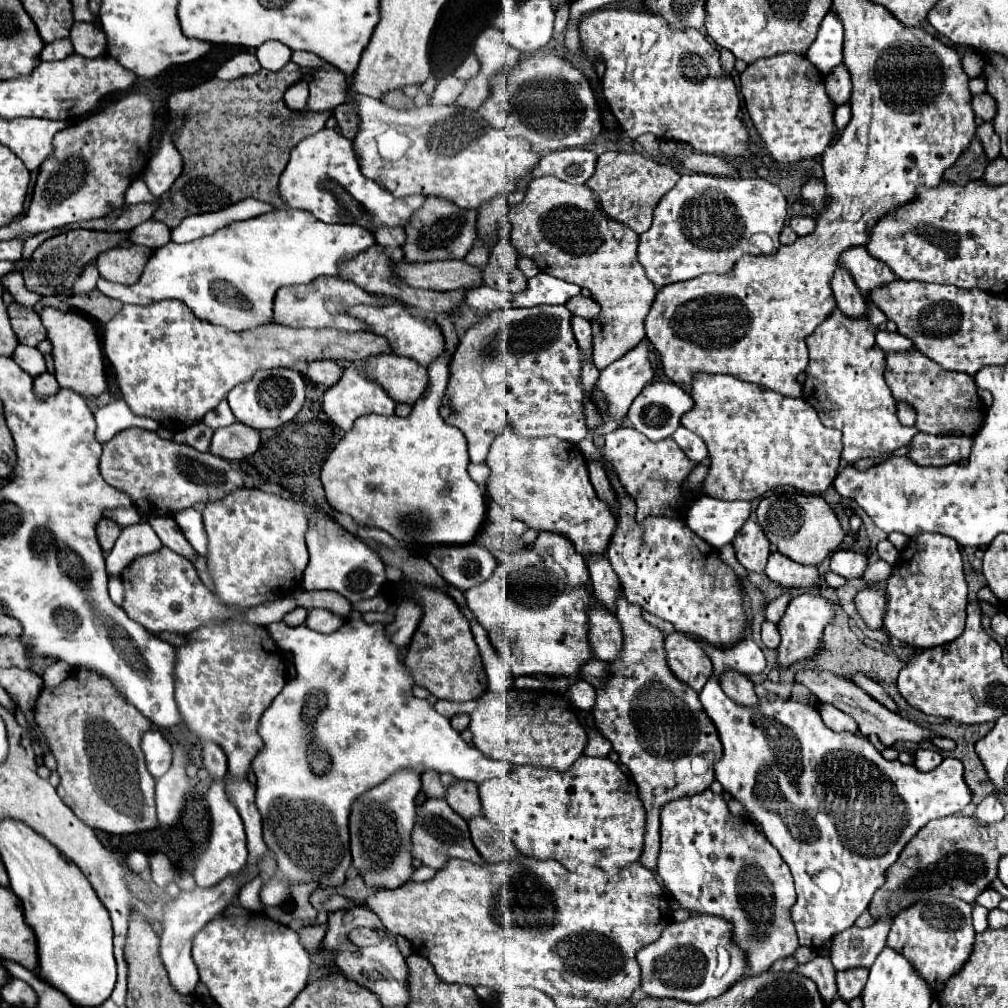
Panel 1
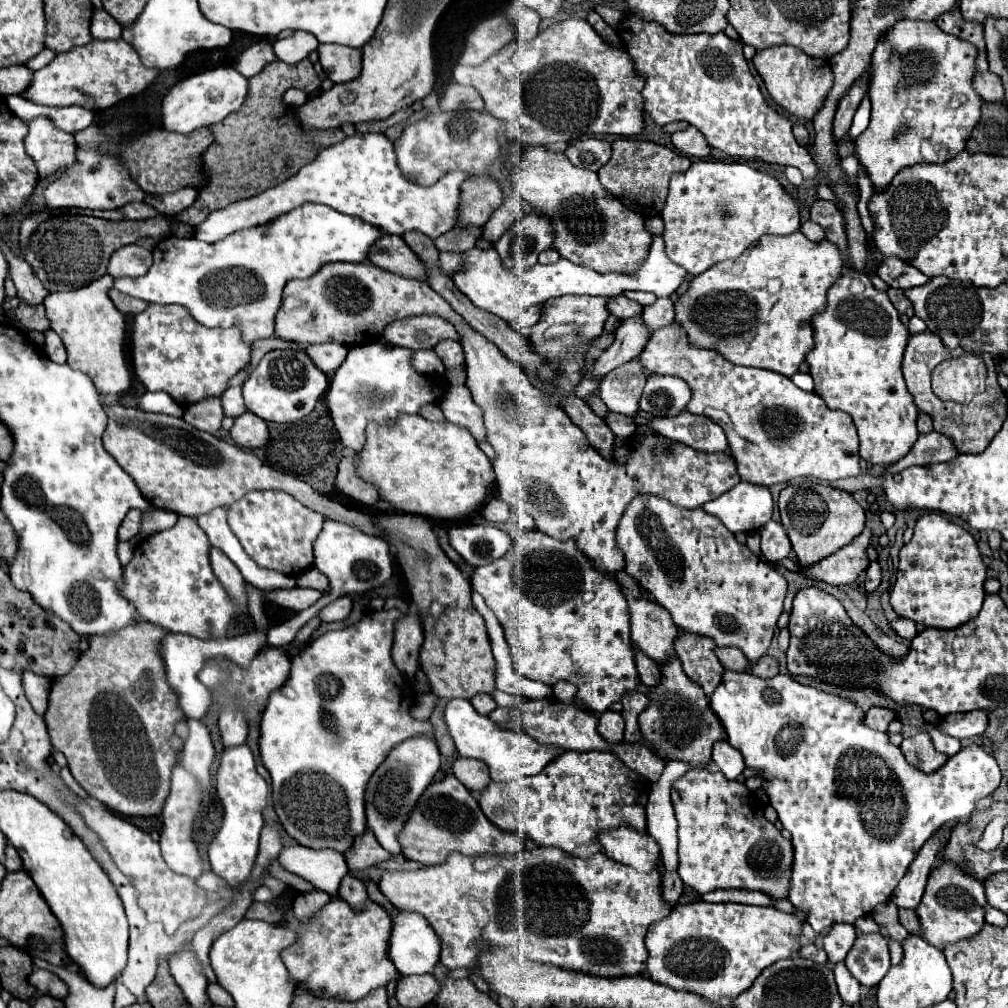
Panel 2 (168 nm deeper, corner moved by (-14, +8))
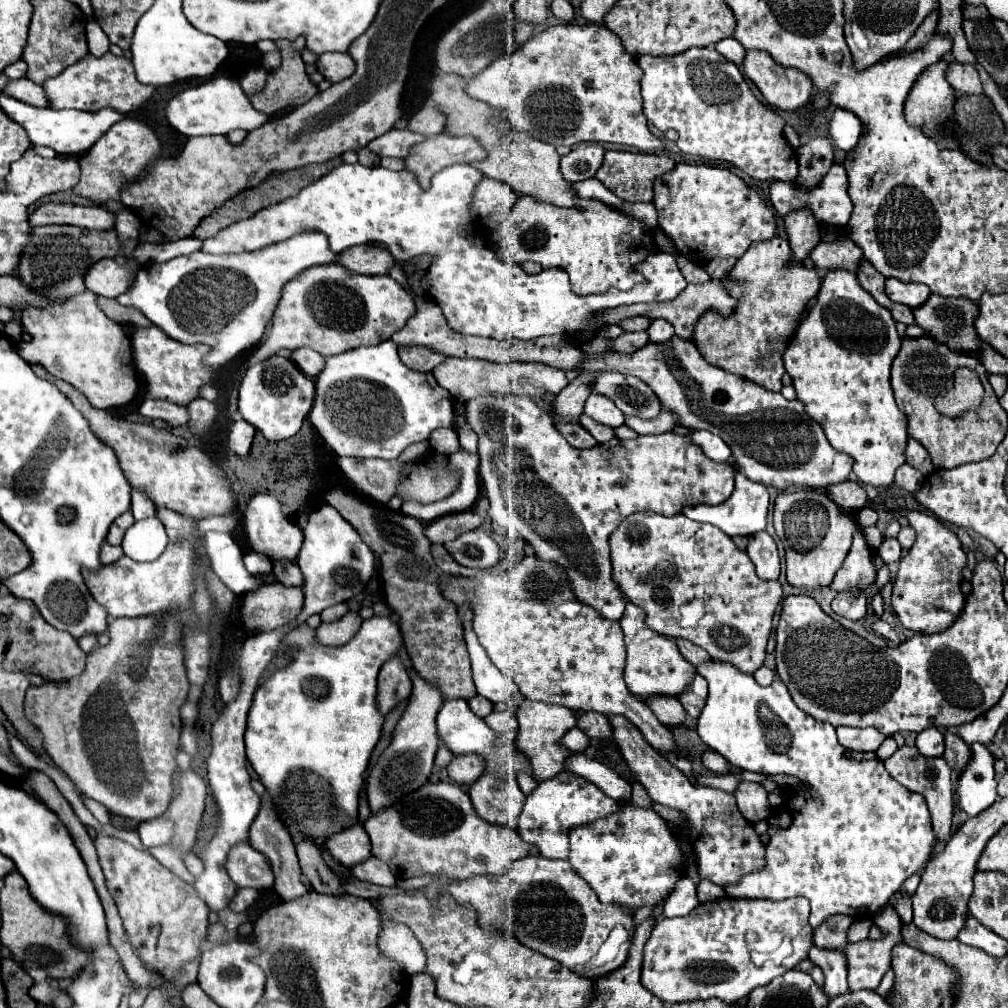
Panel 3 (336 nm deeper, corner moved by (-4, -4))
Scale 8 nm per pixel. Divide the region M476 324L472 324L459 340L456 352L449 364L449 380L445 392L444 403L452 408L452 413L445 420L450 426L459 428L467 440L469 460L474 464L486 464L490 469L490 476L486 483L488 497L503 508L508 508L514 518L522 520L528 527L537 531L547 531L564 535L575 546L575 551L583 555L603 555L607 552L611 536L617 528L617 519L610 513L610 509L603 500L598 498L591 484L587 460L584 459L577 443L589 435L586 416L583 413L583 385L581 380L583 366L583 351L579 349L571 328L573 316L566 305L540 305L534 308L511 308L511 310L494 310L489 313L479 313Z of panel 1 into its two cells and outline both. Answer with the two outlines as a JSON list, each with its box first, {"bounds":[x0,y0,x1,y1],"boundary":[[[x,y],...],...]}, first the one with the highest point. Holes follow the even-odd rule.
[{"bounds":[444,305,589,464],"boundary":[[[540,305],[534,308],[511,308],[511,310],[494,310],[489,313],[479,313],[476,324],[472,324],[466,330],[464,336],[459,340],[456,352],[451,358],[449,364],[449,380],[445,392],[444,403],[452,408],[452,413],[445,420],[450,426],[459,428],[467,440],[467,452],[469,460],[474,464],[486,463],[488,451],[494,439],[503,434],[506,427],[513,429],[514,433],[526,438],[542,438],[547,436],[555,436],[560,440],[567,440],[570,443],[577,444],[589,435],[587,431],[586,416],[583,413],[583,401],[585,395],[583,393],[583,385],[581,380],[583,366],[583,351],[579,349],[576,338],[571,328],[571,318],[573,316],[566,305]]]},{"bounds":[486,427,617,555],"boundary":[[[506,427],[503,434],[494,439],[486,458],[490,476],[486,483],[488,497],[503,508],[508,508],[514,518],[522,520],[528,527],[537,531],[547,531],[564,535],[575,546],[575,551],[583,555],[603,555],[607,552],[611,536],[617,528],[617,519],[603,500],[598,498],[591,484],[587,460],[577,444],[560,440],[555,436],[526,438]]]}]

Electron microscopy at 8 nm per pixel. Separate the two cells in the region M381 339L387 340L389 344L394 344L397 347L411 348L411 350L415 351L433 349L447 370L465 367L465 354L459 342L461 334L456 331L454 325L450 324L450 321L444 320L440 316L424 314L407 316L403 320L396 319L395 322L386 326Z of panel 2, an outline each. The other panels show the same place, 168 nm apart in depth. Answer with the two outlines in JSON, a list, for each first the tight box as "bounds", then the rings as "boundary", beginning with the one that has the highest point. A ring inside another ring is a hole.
[{"bounds":[381,314,461,350],"boundary":[[[424,314],[407,316],[403,320],[395,320],[386,326],[381,339],[397,347],[411,350],[434,349],[441,340],[461,340],[461,334],[454,325],[444,318]]]},{"bounds":[433,340,465,369],"boundary":[[[441,340],[433,350],[444,363],[445,369],[465,367],[465,354],[459,341]]]}]

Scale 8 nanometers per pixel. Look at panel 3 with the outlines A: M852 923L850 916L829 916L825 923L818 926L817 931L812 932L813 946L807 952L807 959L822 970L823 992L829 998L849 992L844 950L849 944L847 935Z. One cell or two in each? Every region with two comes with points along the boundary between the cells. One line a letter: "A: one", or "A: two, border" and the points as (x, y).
A: two, border (813, 945), (824, 949), (833, 948), (843, 951)

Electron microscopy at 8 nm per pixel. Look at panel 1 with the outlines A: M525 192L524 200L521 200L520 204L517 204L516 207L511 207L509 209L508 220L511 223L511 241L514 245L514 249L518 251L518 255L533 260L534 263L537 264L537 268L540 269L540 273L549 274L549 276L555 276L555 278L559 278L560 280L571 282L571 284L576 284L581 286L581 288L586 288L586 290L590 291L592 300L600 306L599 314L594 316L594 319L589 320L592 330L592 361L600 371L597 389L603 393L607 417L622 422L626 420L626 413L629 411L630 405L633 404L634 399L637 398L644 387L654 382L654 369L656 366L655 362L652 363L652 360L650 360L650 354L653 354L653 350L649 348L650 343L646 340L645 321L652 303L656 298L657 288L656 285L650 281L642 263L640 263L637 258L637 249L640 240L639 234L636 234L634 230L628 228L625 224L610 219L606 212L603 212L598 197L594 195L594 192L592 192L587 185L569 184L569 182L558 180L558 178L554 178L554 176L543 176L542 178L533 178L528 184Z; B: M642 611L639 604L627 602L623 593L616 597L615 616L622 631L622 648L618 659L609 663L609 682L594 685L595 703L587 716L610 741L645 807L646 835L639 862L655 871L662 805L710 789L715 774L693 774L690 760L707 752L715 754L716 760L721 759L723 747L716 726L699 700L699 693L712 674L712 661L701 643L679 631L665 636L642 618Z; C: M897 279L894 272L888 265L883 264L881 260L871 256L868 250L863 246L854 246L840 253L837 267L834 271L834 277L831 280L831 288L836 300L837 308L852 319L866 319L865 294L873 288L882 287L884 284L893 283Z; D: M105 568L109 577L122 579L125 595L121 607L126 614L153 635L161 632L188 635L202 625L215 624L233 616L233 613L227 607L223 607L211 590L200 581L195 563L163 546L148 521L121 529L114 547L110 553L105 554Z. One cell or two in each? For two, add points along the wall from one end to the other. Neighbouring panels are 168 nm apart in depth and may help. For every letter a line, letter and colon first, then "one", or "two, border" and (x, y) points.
A: two, border (645, 340), (639, 342), (600, 371)
B: two, border (665, 636), (662, 639), (662, 643), (668, 668), (681, 681), (698, 693)
C: two, border (837, 265), (839, 264), (845, 269), (857, 288), (864, 295)
D: two, border (163, 547), (148, 555), (136, 558), (121, 573), (120, 577)

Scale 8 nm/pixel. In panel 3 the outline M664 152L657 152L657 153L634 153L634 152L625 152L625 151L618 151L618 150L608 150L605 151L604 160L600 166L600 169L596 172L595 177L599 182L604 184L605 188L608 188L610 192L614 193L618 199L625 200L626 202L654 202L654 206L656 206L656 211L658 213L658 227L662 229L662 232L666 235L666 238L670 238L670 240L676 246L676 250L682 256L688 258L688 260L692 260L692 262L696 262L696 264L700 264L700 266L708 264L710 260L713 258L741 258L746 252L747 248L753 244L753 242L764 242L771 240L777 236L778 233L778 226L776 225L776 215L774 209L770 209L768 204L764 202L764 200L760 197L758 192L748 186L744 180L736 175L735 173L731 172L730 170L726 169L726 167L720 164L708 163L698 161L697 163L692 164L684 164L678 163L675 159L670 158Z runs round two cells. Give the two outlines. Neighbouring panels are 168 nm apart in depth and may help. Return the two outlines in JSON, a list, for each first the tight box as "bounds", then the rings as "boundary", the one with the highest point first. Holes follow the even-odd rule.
[{"bounds":[595,150,677,202],"boundary":[[[618,150],[605,151],[604,160],[595,177],[604,184],[610,192],[614,193],[618,199],[626,202],[652,202],[654,197],[654,181],[658,177],[673,171],[677,165],[675,159],[670,158],[664,152],[657,153],[634,153]]]},{"bounds":[653,161,778,266],"boundary":[[[698,161],[697,163],[692,164],[684,164],[678,163],[673,171],[668,172],[664,176],[660,176],[657,180],[654,181],[654,197],[653,202],[654,206],[656,206],[656,211],[658,213],[658,227],[662,229],[662,232],[666,235],[666,238],[670,238],[670,240],[676,246],[676,250],[682,256],[688,258],[688,260],[692,260],[692,262],[696,262],[696,264],[700,264],[700,266],[708,264],[710,260],[713,258],[741,258],[746,252],[747,248],[753,244],[753,242],[764,242],[771,240],[777,236],[778,233],[778,226],[776,225],[776,215],[774,209],[770,209],[768,204],[764,202],[764,200],[760,197],[758,192],[748,186],[744,180],[736,175],[735,173],[731,172],[730,170],[726,169],[726,167],[720,164],[708,163]]]}]

